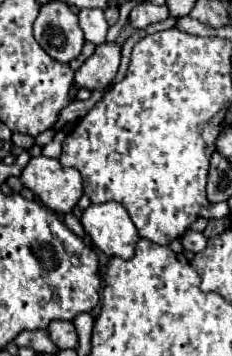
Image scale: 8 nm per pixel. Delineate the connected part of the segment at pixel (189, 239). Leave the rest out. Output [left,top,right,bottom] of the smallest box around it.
[181,230,207,254]

